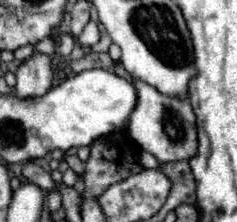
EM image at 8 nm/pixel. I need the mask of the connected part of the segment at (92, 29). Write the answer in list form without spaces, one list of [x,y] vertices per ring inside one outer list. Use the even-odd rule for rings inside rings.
[[[89,22],[77,40],[79,40],[79,44],[81,44],[83,48],[91,48],[93,44],[99,42],[99,38],[101,38],[99,24],[97,24],[97,22]]]

